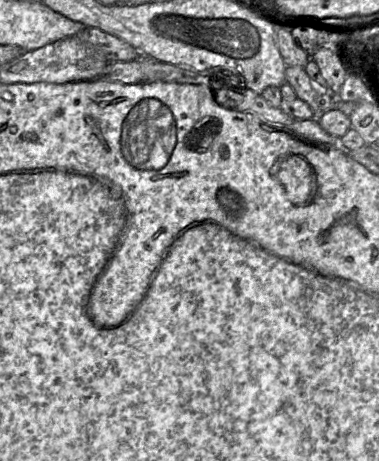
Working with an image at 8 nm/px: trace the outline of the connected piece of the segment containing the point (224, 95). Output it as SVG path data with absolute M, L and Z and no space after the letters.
M219 88L214 89L214 91L215 102L224 109L255 113L270 123L277 123L277 125L283 126L288 126L294 120L297 120L284 113L280 108L273 107L261 94L257 94L252 90L233 92Z

